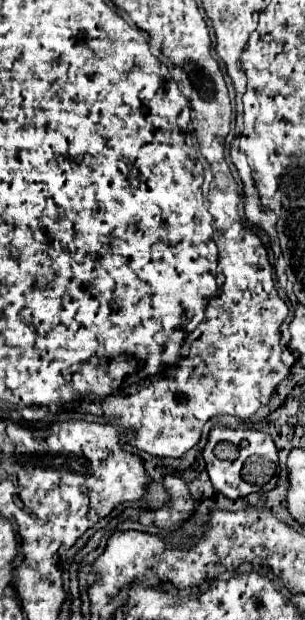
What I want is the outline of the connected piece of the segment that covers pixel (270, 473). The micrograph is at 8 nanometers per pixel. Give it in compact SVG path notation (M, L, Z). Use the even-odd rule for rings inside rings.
M215 426L209 432L209 440L205 444L203 458L205 458L207 474L211 478L213 488L231 500L245 498L247 494L251 494L255 490L263 490L263 486L267 488L267 484L273 482L275 474L277 474L277 448L273 444L273 438L269 434L257 432L257 430L233 430L227 426ZM221 442L229 442L237 448L235 460L221 460L215 454L217 444L221 444Z

